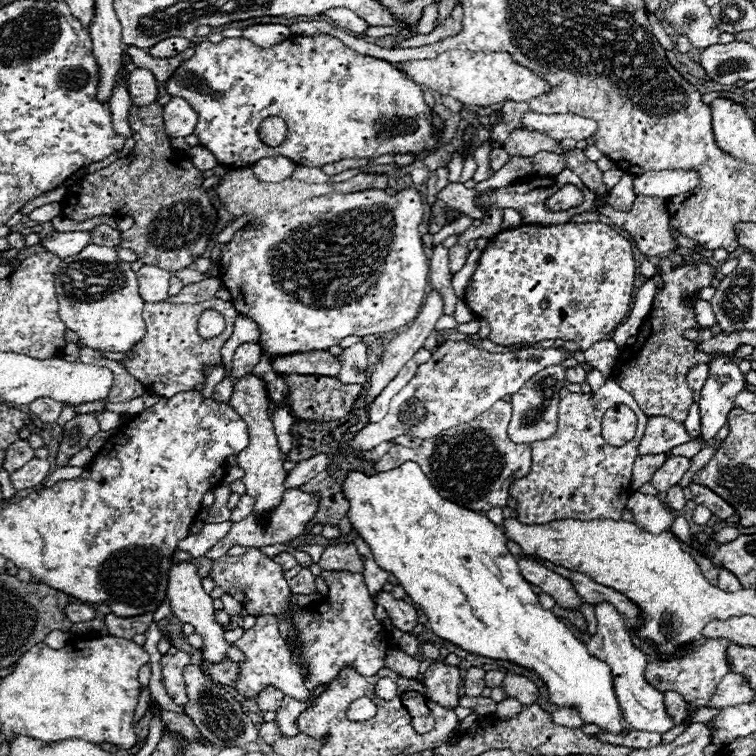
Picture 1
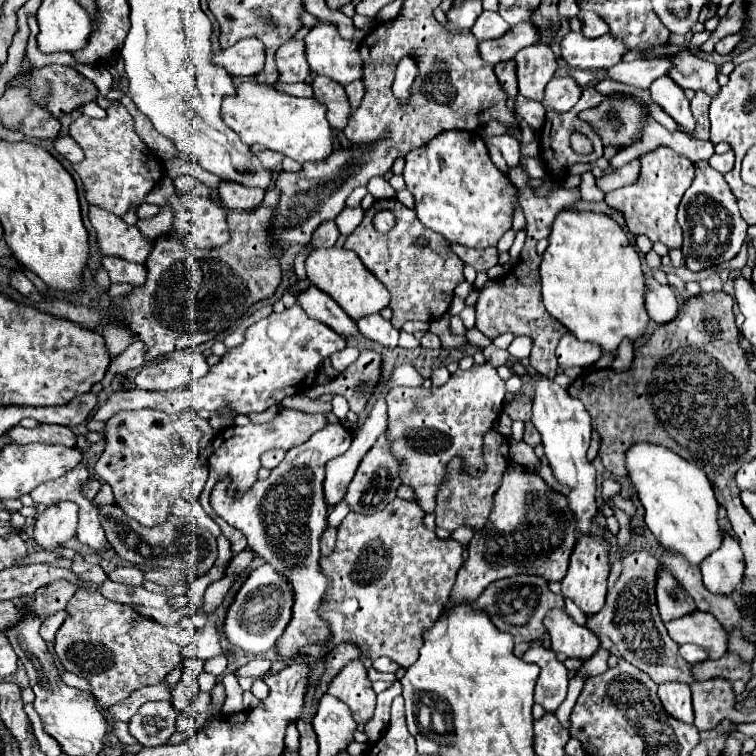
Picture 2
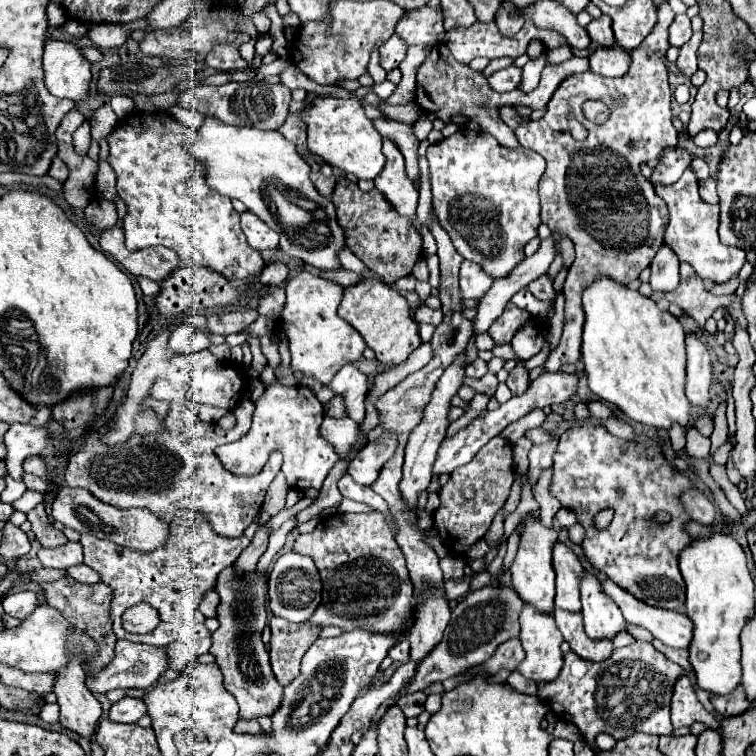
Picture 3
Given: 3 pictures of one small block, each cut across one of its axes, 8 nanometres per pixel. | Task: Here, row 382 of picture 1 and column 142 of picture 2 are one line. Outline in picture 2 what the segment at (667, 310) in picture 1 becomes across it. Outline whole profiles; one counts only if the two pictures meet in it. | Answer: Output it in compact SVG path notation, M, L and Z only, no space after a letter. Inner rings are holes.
M79 553L72 558L72 572L80 576L84 586L76 590L66 606L68 618L56 632L56 654L68 672L90 682L102 710L122 702L142 686L160 684L168 672L178 668L182 662L180 650L190 640L180 626L150 622L130 606L98 594L98 586L102 586L106 574L100 566L84 562Z

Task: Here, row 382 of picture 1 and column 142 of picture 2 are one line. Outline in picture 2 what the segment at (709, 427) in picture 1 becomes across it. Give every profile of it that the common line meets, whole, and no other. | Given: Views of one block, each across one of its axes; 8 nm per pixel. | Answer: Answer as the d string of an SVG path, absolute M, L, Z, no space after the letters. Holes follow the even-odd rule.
M170 700L146 702L130 718L130 734L142 746L160 746L174 734L174 722L176 710L172 708Z

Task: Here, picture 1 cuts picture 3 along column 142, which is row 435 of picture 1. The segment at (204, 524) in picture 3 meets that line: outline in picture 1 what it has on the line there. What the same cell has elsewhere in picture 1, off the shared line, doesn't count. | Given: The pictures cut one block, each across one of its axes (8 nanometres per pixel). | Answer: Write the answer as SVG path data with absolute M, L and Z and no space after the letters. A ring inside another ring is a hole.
M610 378L598 392L568 394L566 398L562 398L556 434L550 436L548 440L540 440L540 442L532 444L530 474L520 478L518 484L514 480L514 484L510 486L510 496L516 500L516 514L518 514L516 518L522 524L548 524L548 522L566 520L566 518L572 518L572 520L600 520L600 518L620 520L622 512L626 508L626 502L632 494L632 488L630 488L632 486L632 466L634 466L634 460L638 458L638 444L644 436L646 420L648 420L648 416L640 410L636 400L632 400L632 396ZM616 404L626 404L630 410L634 410L634 414L638 418L636 436L620 448L610 446L602 438L602 416L610 406L616 406Z

